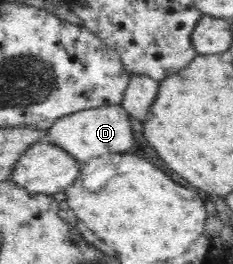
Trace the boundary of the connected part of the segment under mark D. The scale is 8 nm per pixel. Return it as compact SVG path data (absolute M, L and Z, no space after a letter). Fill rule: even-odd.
M121 104L87 109L57 119L48 128L48 143L53 143L75 157L78 163L100 158L107 154L124 153L134 145L134 129L130 114Z

